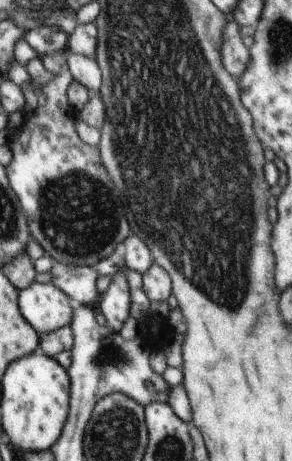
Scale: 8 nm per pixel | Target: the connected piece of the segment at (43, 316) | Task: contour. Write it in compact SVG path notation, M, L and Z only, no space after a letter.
M34 282L28 288L19 290L18 296L22 316L40 335L70 326L75 311L74 302L65 292L57 289L51 282L47 284Z

